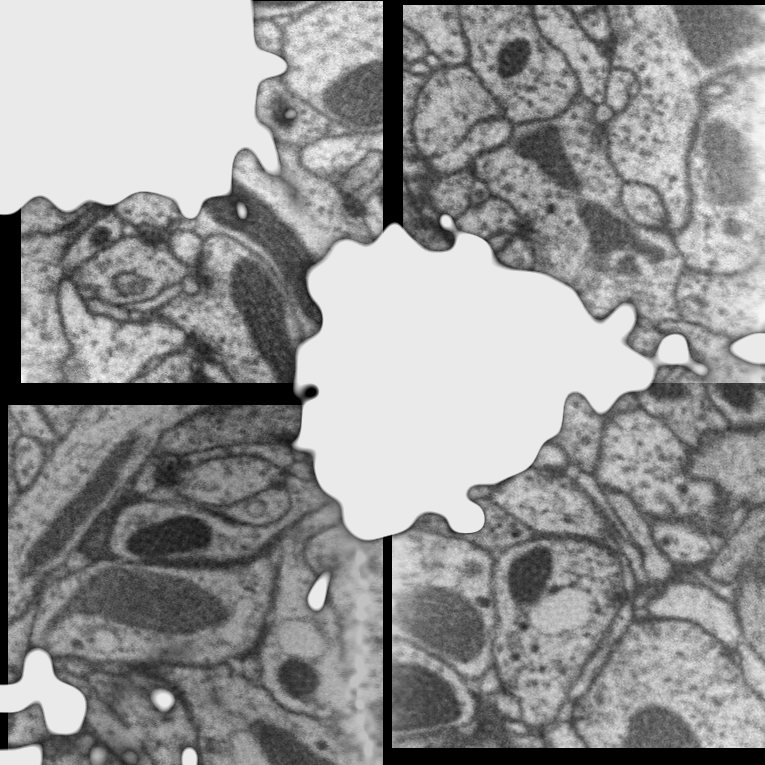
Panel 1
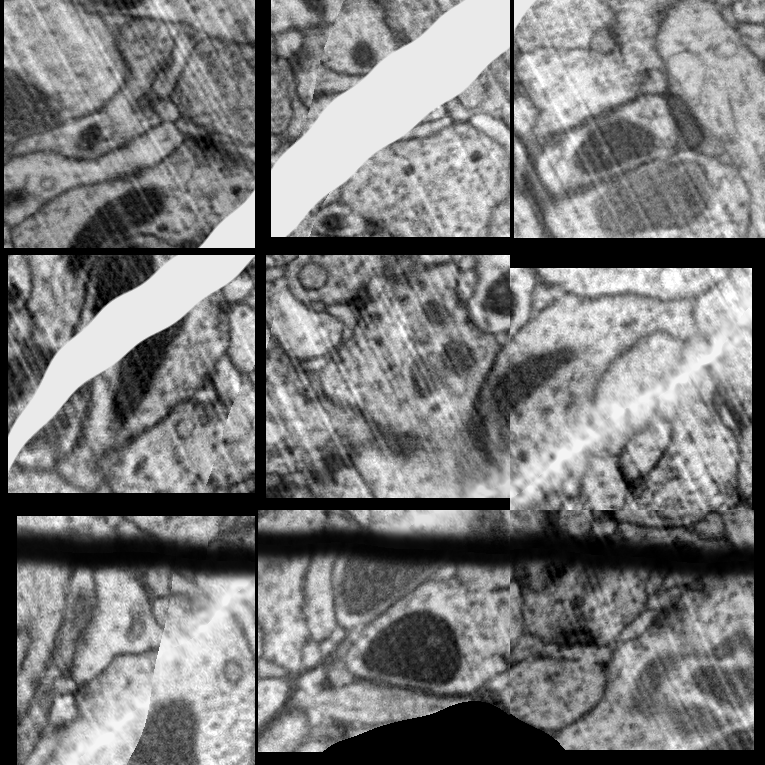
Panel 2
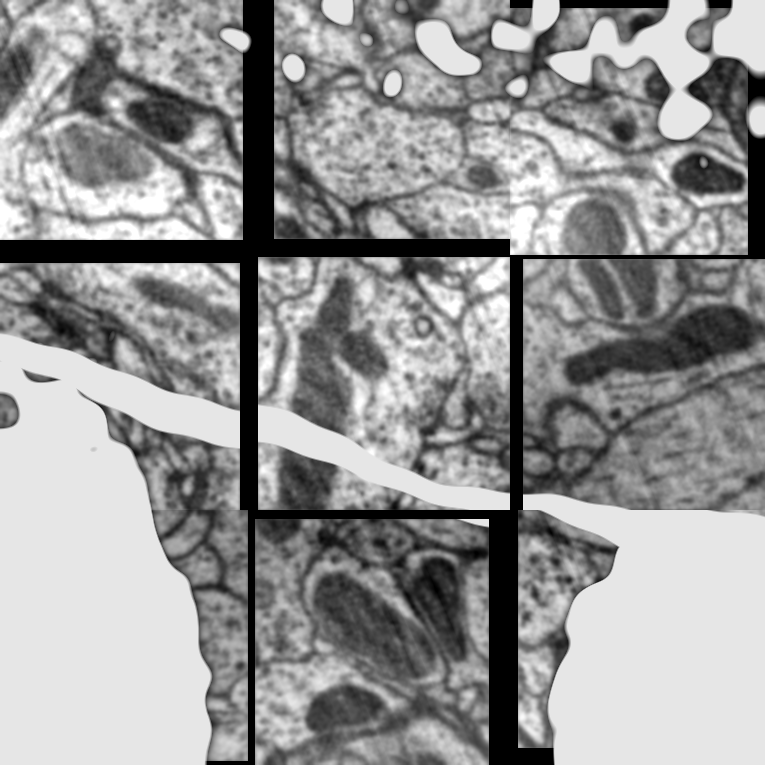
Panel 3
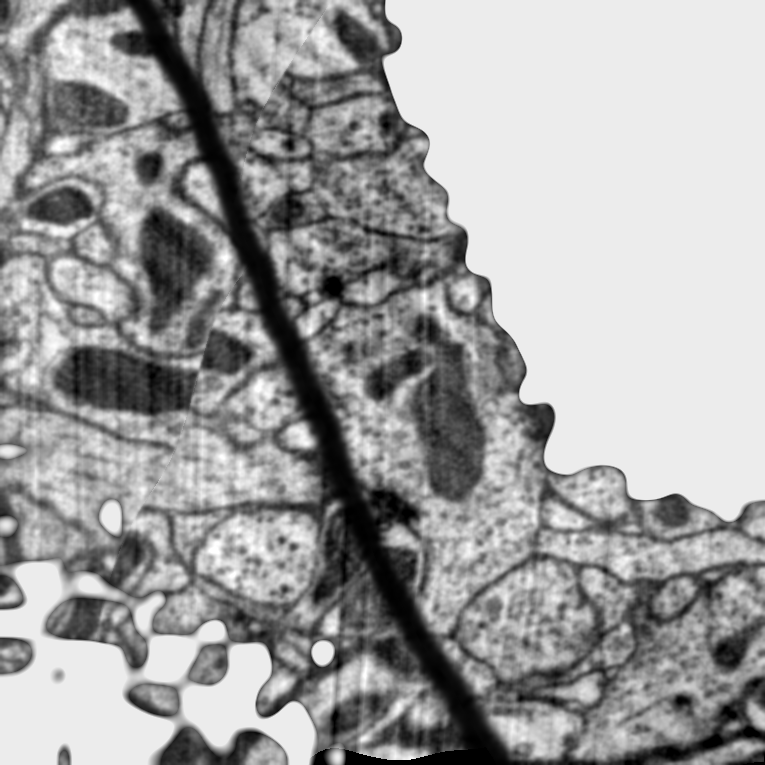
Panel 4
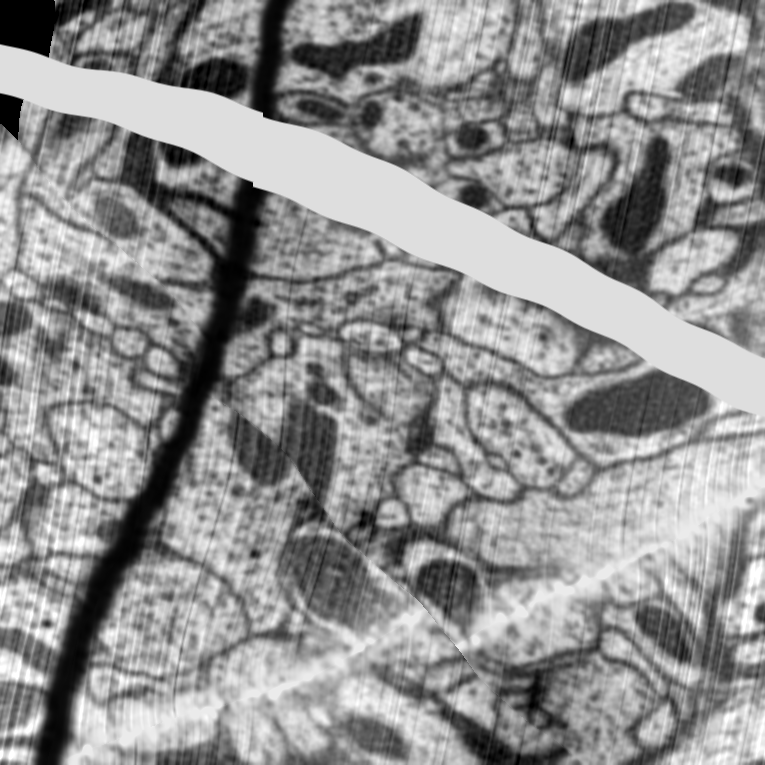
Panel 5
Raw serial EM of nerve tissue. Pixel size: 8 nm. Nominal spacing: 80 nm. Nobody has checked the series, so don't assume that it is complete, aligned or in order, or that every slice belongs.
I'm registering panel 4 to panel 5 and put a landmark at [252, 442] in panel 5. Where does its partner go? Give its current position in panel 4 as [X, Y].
[472, 446]

